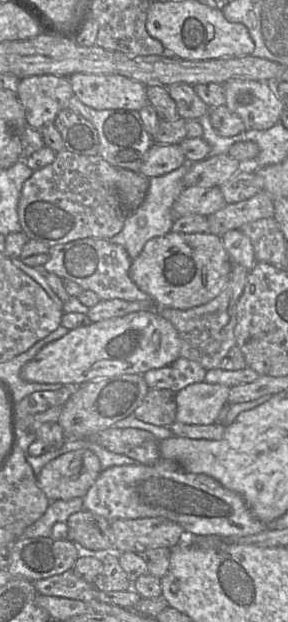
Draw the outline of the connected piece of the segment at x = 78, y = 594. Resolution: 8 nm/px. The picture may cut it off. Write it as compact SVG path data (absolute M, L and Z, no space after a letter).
M72 570L45 579L32 581L38 594L89 602L95 598L96 588L77 577Z

